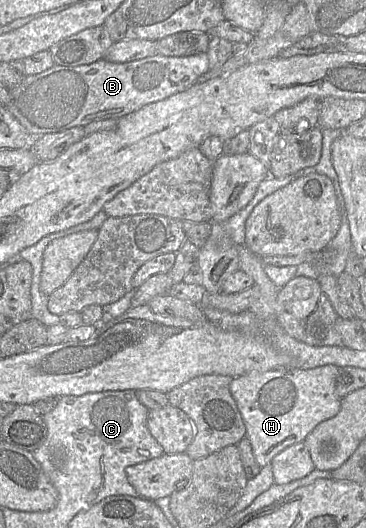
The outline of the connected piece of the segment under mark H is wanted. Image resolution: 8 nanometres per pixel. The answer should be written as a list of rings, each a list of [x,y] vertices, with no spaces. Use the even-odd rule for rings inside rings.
[[[333,364],[312,369],[282,368],[253,371],[231,380],[231,395],[244,420],[255,461],[261,468],[285,448],[303,442],[319,423],[339,412],[341,399],[335,393],[338,369]]]

